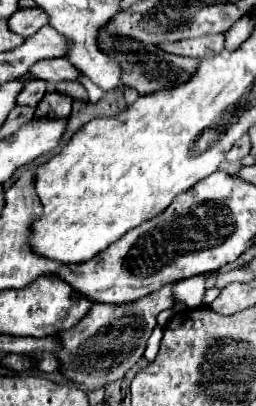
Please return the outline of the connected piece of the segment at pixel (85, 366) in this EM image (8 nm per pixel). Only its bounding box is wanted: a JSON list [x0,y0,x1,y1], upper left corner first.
[56,282,176,388]

